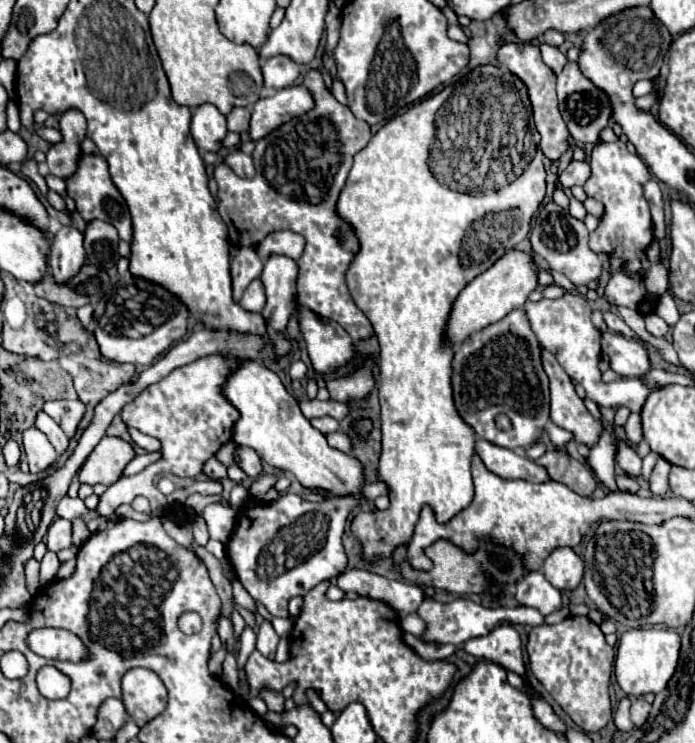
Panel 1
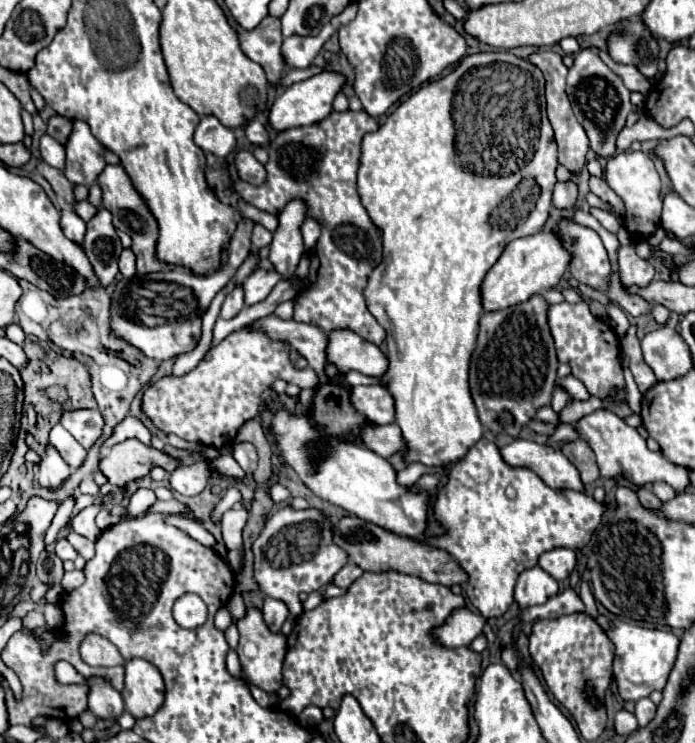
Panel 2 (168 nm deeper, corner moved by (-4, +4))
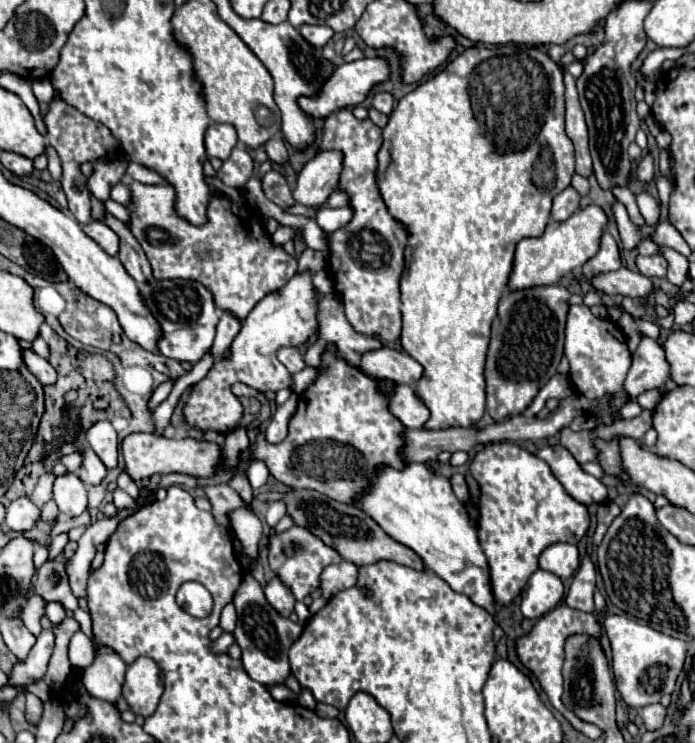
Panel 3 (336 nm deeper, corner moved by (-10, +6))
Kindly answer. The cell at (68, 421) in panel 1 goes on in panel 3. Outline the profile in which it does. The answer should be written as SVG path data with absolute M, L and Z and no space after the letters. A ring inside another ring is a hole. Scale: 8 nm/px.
M99 421L95 423L87 433L87 443L91 449L97 453L97 457L103 461L107 469L117 467L117 457L119 457L119 445L117 445L117 431L109 421Z

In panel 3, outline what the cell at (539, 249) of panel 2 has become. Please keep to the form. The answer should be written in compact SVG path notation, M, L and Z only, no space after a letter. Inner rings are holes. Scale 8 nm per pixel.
M587 205L573 213L567 221L549 221L547 229L537 239L523 239L517 243L513 273L509 279L509 291L519 291L535 285L553 285L563 275L571 273L573 269L583 267L599 251L599 241L603 229L607 225L607 213L599 205Z

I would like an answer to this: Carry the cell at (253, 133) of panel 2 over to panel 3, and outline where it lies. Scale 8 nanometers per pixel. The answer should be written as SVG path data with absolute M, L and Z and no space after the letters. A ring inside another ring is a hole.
M271 139L265 143L265 151L269 155L269 159L275 163L275 165L285 165L289 163L289 155L287 155L287 149L285 149L285 143L281 139Z

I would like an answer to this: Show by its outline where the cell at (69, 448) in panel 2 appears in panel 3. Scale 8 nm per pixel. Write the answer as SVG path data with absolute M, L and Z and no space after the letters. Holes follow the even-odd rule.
M85 449L83 455L85 455L83 465L79 467L79 471L75 471L75 475L85 485L99 485L105 479L105 475L107 475L107 467L99 461L99 457L91 449Z

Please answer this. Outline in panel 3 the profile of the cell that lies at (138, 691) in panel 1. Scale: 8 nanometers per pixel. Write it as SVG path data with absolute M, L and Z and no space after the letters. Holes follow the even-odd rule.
M139 657L125 671L125 683L121 689L125 701L133 713L149 717L163 695L163 679L157 663L149 657Z

